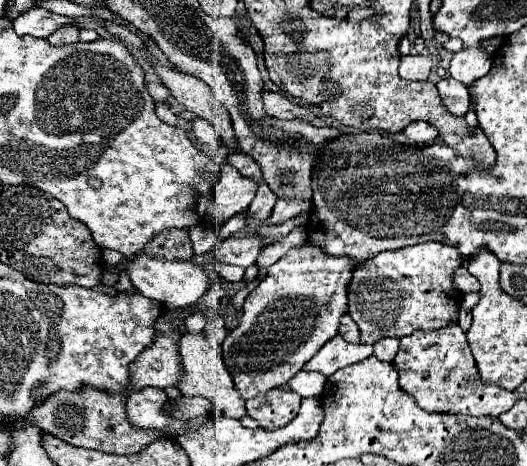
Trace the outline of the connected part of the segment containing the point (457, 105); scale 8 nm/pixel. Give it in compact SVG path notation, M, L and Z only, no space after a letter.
M445 77L437 83L439 95L443 99L443 105L447 107L447 111L455 117L463 117L469 111L469 91L463 83L455 81L453 77Z

